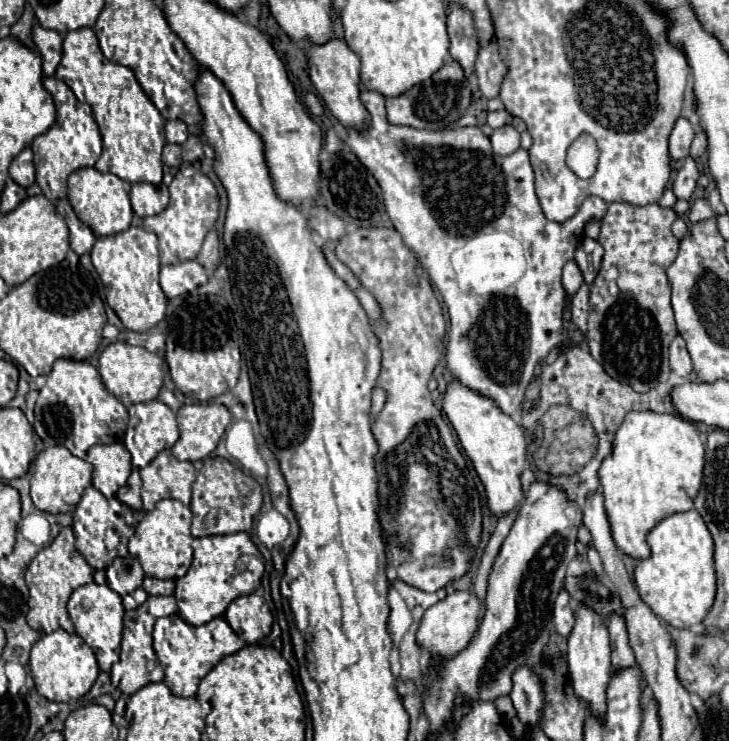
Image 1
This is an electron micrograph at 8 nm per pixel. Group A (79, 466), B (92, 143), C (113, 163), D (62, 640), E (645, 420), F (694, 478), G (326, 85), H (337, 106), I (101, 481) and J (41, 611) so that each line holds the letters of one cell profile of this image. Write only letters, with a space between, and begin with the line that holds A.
A
B
C
D
E F
G H
I
J

